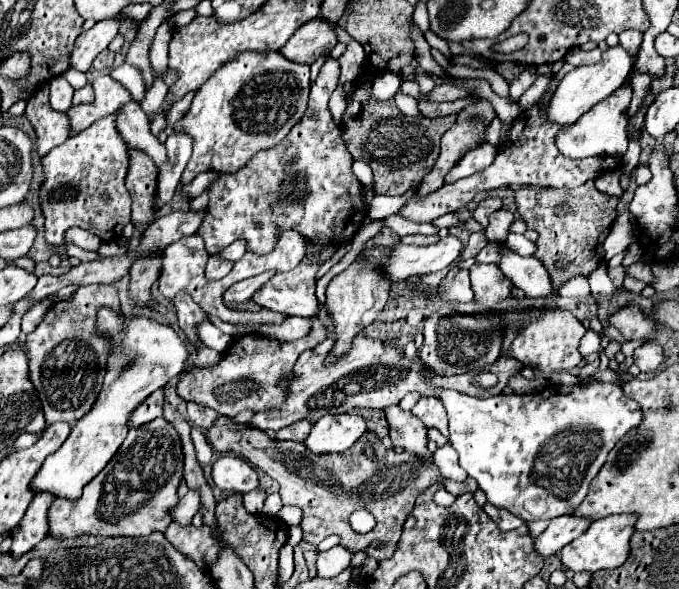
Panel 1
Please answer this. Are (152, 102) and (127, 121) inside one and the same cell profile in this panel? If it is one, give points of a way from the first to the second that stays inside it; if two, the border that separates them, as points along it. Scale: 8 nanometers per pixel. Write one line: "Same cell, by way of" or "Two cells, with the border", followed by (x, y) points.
Two cells, with the border (139, 104), (143, 109), (144, 113), (146, 113), (146, 115), (148, 115), (150, 119), (150, 129), (153, 132), (153, 135), (158, 136)

